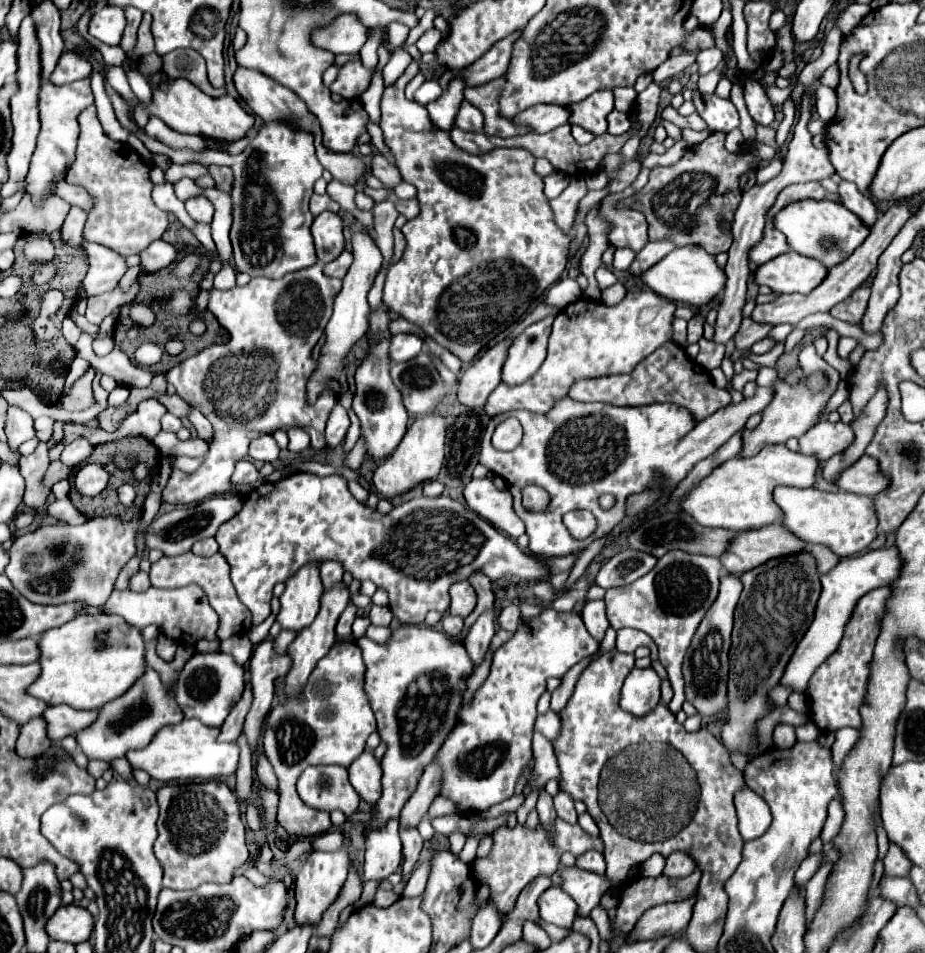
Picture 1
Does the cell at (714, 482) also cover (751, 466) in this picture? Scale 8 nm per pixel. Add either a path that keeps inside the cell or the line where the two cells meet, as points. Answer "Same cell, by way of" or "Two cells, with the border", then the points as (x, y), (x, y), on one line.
Same cell, by way of (733, 484)

